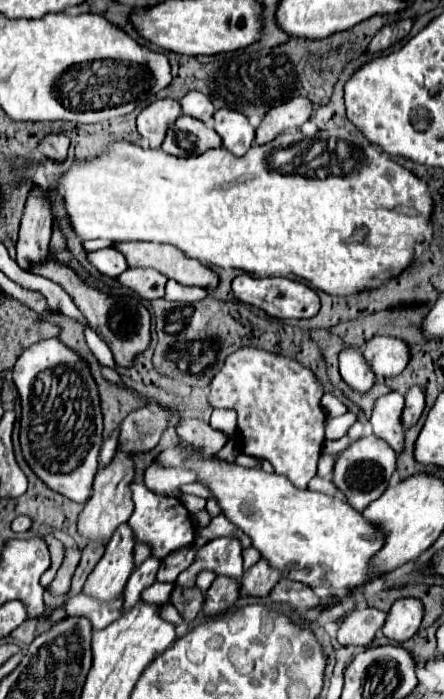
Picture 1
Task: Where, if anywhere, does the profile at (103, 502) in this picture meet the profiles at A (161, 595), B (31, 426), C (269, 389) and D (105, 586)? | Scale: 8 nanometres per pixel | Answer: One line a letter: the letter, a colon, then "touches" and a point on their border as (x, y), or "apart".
A: apart
B: touches (90, 486)
C: apart
D: touches (114, 532)

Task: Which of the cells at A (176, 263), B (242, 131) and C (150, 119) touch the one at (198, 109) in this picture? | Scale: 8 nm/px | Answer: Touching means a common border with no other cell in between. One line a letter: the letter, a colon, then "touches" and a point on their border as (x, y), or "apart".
A: apart
B: touches (212, 117)
C: touches (180, 107)

